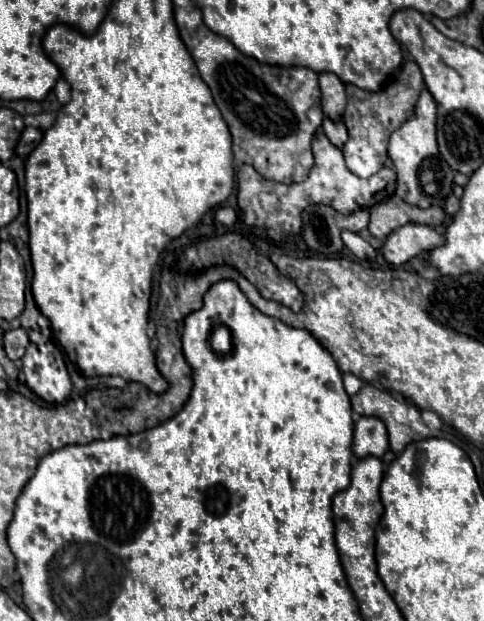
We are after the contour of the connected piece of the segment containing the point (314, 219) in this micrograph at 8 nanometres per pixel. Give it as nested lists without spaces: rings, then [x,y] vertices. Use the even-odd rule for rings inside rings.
[[[309,205],[309,209],[301,213],[301,219],[303,241],[323,255],[333,255],[343,249],[341,231],[349,229],[359,233],[367,227],[369,213],[367,209],[357,209],[351,215],[341,215],[329,205]]]

